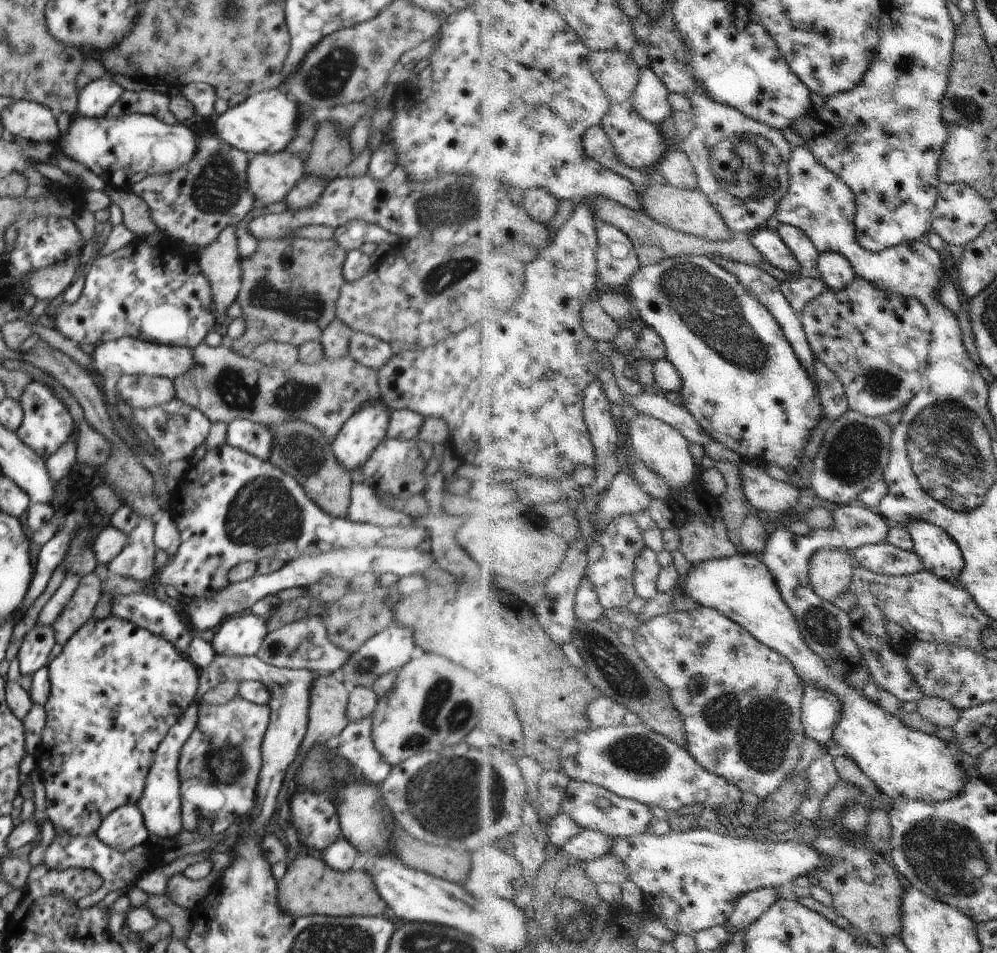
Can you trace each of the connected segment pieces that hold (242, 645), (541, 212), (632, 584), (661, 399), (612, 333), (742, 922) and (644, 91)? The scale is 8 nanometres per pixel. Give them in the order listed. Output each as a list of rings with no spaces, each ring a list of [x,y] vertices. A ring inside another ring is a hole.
[[[251,612],[231,616],[218,626],[211,644],[217,654],[256,655],[268,634],[266,622]]]
[[[530,188],[520,198],[523,206],[534,220],[552,222],[552,220],[558,218],[556,214],[560,212],[560,199],[556,198],[550,190],[546,190],[546,188]]]
[[[624,514],[624,516],[618,516],[616,520],[612,520],[604,533],[597,537],[598,542],[606,548],[606,552],[600,562],[590,565],[587,576],[590,576],[592,582],[596,584],[602,604],[606,608],[628,606],[638,596],[638,588],[636,588],[637,563],[640,554],[644,552],[644,548],[647,548],[643,532],[634,519],[634,515]]]
[[[644,393],[640,396],[625,394],[624,401],[629,406],[634,406],[637,411],[662,418],[664,422],[680,430],[692,443],[708,446],[714,440],[690,409],[676,397],[668,394],[657,396],[652,393]]]
[[[598,301],[586,302],[582,308],[582,324],[598,340],[615,342],[623,330],[614,318]]]
[[[776,887],[760,888],[745,894],[734,910],[734,916],[730,918],[730,928],[742,930],[751,927],[763,914],[766,914],[774,904],[783,898]]]
[[[649,66],[644,67],[641,74],[641,81],[633,98],[636,110],[646,120],[659,125],[675,112],[670,104],[671,90]]]

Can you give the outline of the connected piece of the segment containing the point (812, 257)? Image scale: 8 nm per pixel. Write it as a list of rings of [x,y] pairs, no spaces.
[[[775,224],[782,240],[790,246],[804,270],[812,270],[819,266],[821,252],[804,230],[789,224]]]

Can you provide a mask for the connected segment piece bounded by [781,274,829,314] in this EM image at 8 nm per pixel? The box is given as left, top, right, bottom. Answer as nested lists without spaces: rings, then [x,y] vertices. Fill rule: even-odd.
[[[802,274],[798,279],[792,279],[781,285],[782,290],[792,303],[792,306],[802,314],[808,304],[822,294],[828,292],[829,285],[824,278],[813,278]]]

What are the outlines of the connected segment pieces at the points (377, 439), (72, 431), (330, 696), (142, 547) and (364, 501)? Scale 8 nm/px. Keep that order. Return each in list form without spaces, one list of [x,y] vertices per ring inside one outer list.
[[[382,399],[366,402],[342,425],[330,444],[342,468],[353,473],[365,466],[374,448],[386,439],[390,411]]]
[[[32,380],[26,386],[19,403],[23,408],[23,419],[20,428],[15,433],[19,440],[24,442],[28,448],[32,448],[42,460],[48,460],[72,436],[76,437],[76,444],[80,430],[74,424],[67,407],[50,386],[38,380]]]
[[[323,673],[310,690],[308,732],[300,744],[300,754],[308,752],[314,744],[326,744],[340,733],[348,720],[349,692],[343,680],[333,673]]]
[[[140,517],[138,526],[128,534],[128,546],[107,564],[110,574],[132,578],[157,587],[158,570],[154,565],[155,523]]]
[[[364,481],[351,484],[351,499],[346,518],[354,522],[378,525],[383,528],[408,526],[415,519],[403,511],[395,511],[383,505],[374,494],[373,489]]]

